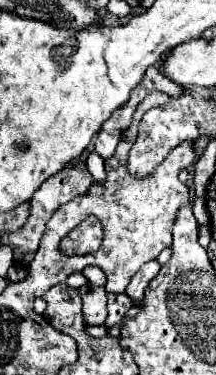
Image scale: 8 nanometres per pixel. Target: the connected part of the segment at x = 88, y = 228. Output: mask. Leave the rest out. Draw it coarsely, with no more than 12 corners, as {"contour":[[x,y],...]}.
{"contour":[[87,217],[59,245],[63,255],[89,255],[103,241],[103,225]]}

